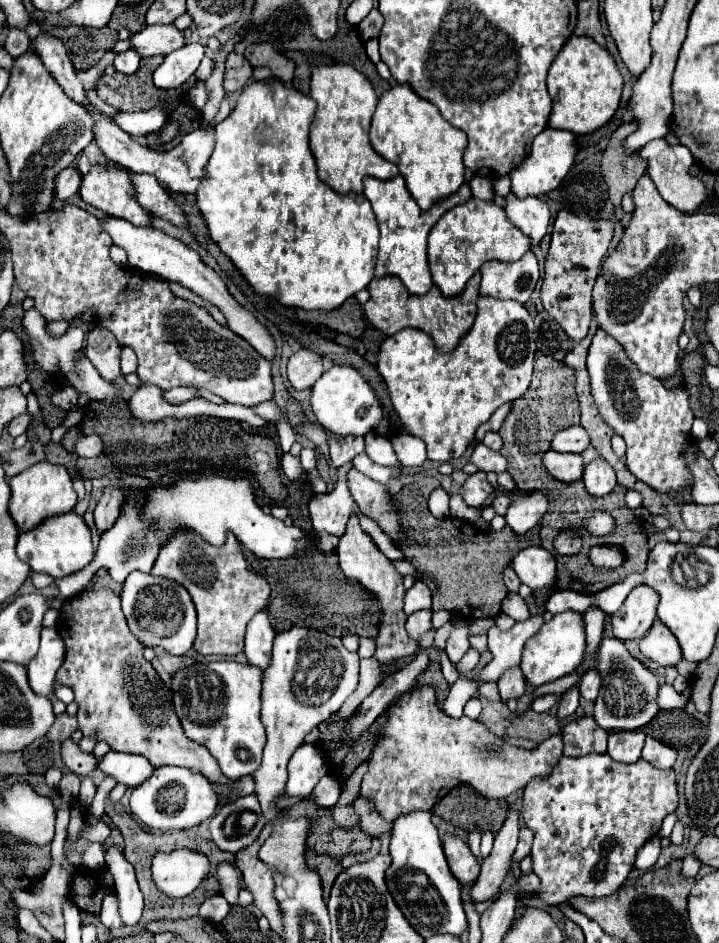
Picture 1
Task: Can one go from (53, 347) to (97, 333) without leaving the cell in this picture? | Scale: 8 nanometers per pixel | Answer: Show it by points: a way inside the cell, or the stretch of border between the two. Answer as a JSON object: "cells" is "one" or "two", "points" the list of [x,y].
{"cells":"two","points":[[85,340],[85,337],[87,337],[88,330]]}

